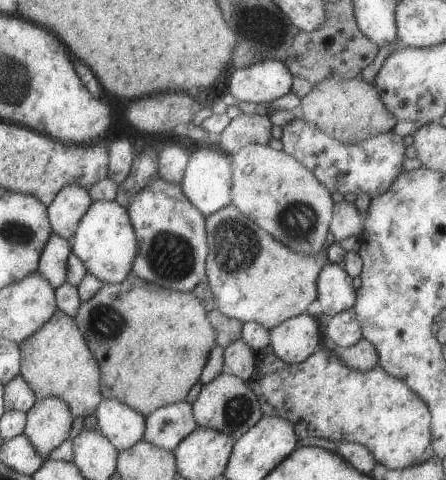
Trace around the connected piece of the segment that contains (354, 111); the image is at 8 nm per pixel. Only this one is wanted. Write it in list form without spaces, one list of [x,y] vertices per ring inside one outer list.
[[[360,76],[345,80],[333,77],[320,80],[316,85],[312,85],[311,90],[300,100],[299,107],[303,121],[341,143],[358,143],[378,134],[386,133],[391,131],[397,122],[392,113],[383,106],[372,83],[363,82]]]

